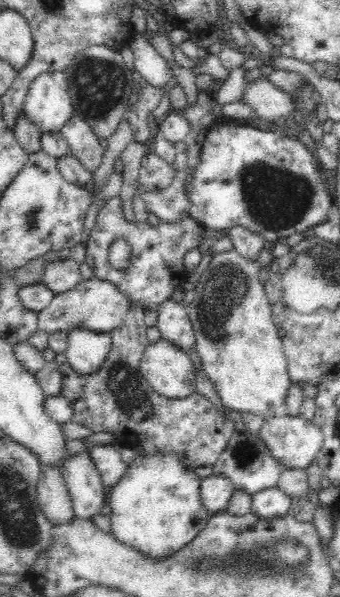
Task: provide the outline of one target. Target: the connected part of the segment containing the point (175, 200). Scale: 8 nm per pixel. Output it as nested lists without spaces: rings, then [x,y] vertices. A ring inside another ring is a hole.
[[[177,176],[175,182],[171,182],[163,192],[139,193],[137,191],[137,195],[144,200],[148,212],[159,219],[159,223],[177,225],[182,219],[187,219],[190,212],[189,199],[181,188],[184,188],[183,180],[181,176]]]

